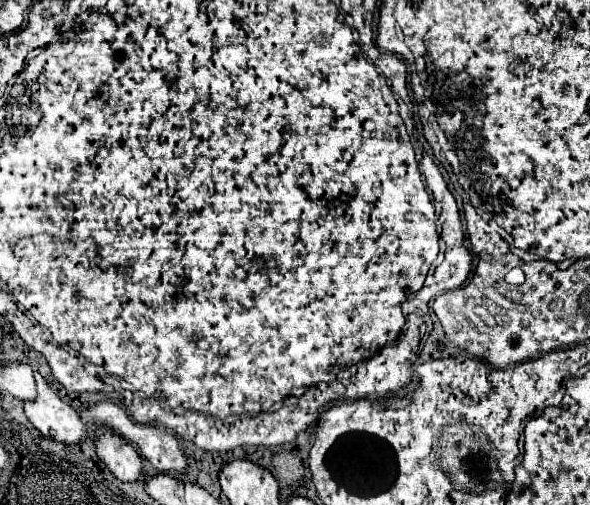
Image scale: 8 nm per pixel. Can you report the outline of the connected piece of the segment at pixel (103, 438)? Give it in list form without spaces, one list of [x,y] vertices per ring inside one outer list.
[[[97,431],[97,455],[107,463],[111,473],[121,481],[139,481],[143,477],[143,463],[137,449],[119,435]]]

